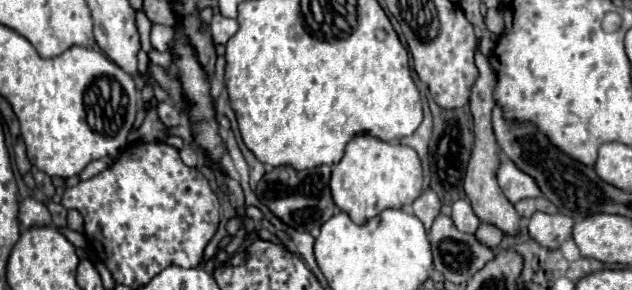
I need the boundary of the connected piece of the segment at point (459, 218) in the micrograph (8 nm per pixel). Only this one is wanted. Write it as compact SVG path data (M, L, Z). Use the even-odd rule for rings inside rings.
M458 199L452 205L452 215L450 217L452 217L454 225L464 233L476 233L478 225L480 225L480 221L476 219L476 215L474 215L474 211L472 211L472 207L466 199Z

